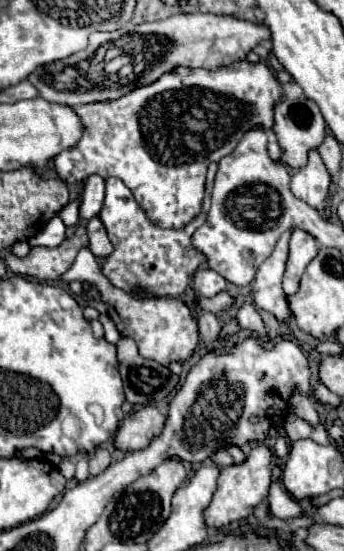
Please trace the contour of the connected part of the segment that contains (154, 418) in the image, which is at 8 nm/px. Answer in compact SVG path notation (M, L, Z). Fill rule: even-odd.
M142 407L120 421L114 437L114 447L126 453L144 449L150 439L160 433L162 425L164 413L160 413L156 407Z

